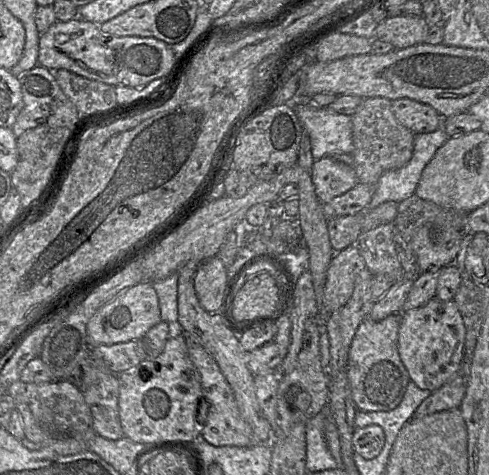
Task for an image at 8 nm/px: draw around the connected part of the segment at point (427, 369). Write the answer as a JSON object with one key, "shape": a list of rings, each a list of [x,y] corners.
{"shape":[[[430,299],[424,305],[401,314],[398,352],[410,379],[420,389],[434,392],[459,372],[464,358],[466,328],[452,300]]]}

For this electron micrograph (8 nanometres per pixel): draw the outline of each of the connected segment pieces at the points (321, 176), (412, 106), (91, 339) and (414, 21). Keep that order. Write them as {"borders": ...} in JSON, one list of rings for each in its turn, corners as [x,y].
{"borders":[[[[323,156],[314,161],[311,177],[316,195],[322,203],[330,202],[358,183],[354,167],[331,156]]],[[[400,98],[391,102],[391,109],[400,124],[413,133],[430,133],[443,125],[443,117],[430,105]]],[[[141,281],[118,294],[92,316],[86,327],[87,343],[89,347],[97,347],[142,339],[160,321],[162,319],[156,290],[151,282]]],[[[389,15],[378,23],[375,38],[403,49],[426,41],[429,23],[425,17]]]]}

